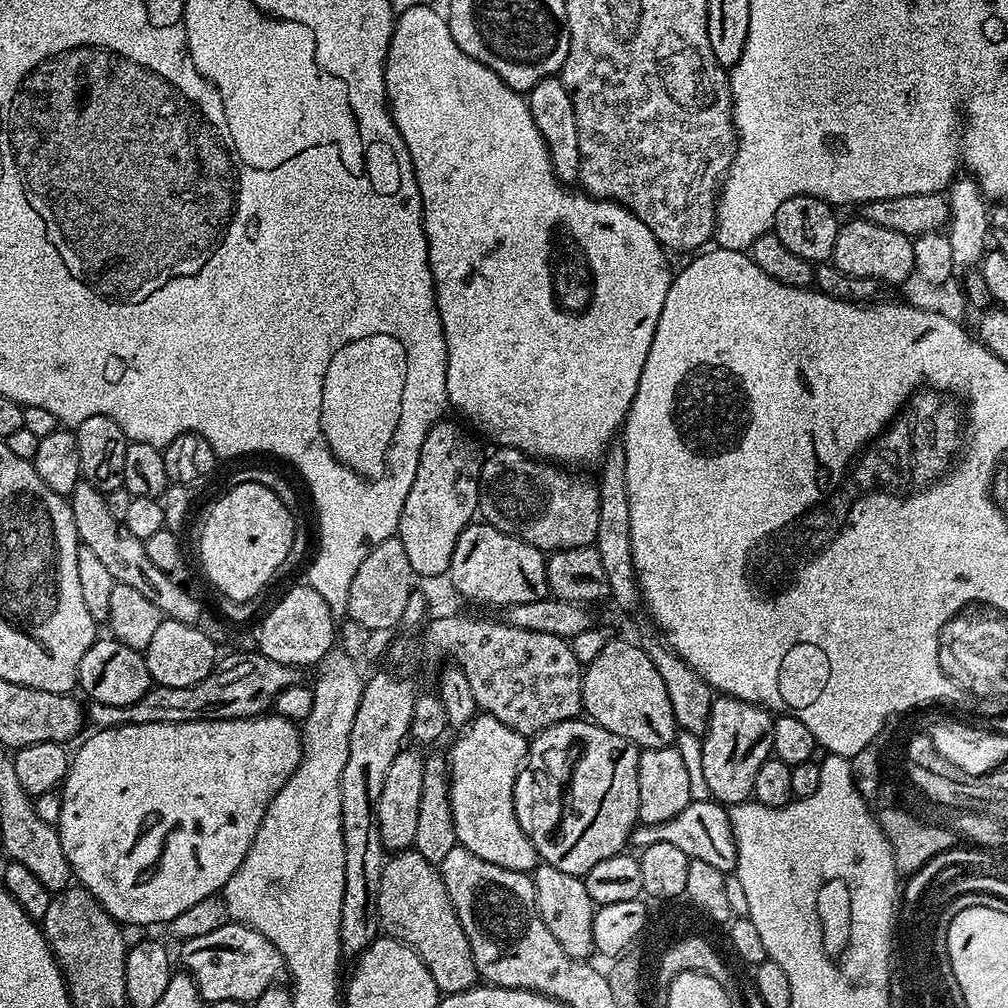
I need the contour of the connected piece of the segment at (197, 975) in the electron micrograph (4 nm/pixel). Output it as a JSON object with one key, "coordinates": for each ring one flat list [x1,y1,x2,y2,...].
{"coordinates":[[229,922,218,926,218,930,210,930,210,934,202,934,199,938,190,938,179,945,180,960,193,982,196,983,196,989,200,992,201,1001,209,1005,223,1000,243,1000,245,1002,254,1002,267,988,273,987,277,982,285,979,286,969,282,954,258,930,247,928,244,924]]}

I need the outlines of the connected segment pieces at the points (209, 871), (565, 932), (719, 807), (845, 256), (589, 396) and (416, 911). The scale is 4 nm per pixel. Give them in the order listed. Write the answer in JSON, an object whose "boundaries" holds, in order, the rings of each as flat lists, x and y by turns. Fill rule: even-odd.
{"boundaries":[[[275,714,181,724,120,724,116,728,102,728,91,734,93,736,83,737,84,745,77,752,71,753,68,773,64,775,64,783,59,789,62,812,58,831,62,854,66,854,66,862,71,866,72,875,79,887,85,888,121,925,166,926,174,918,178,918,178,914,190,910,190,906,198,906,202,898,217,895,226,886,226,882,230,882,234,870,242,866,270,802,294,774,300,764,302,751,301,729,285,716]],[[543,862,537,863,531,873,531,878,536,891,536,908,546,922,550,934,554,934,554,938,558,938,558,946,562,946,562,950,566,950,566,954,570,954,570,958,587,961,591,957,588,955,593,955,594,952,592,919,596,908,590,895,586,892,583,879,558,870,558,866,550,866]],[[706,799,694,800,688,803,682,814,676,814,661,824,640,824,632,829,631,847,643,850,654,846,654,842,671,842,682,854,686,854,689,860,707,862,714,866,719,872,732,874,736,871,738,862,738,850,736,849,736,838,732,823,728,817,729,809,721,804,719,800]],[[854,218,849,224,846,222,840,224,831,263,848,276,874,278,885,285,900,284,914,272,912,240,902,233,886,230,883,226,872,225,871,222,861,218]],[[429,5,412,6,395,17,396,29,392,32,392,40,390,36,386,44,384,95,388,97,392,120,412,159,412,169,424,207,428,268,432,271,436,305,446,338,446,394,449,405,453,409,456,407,478,431,485,432,493,440,493,445,517,448,529,458,541,462,555,462,560,466,592,463,595,465,615,441,612,439,615,436,617,439,634,402,638,378,642,378,642,366,646,366,646,354,650,354,650,342,654,342,654,330,658,330,658,318,662,318,662,306,666,306,666,294,672,285,674,268,668,265,669,253,664,245,658,242,658,238,654,238,650,226,646,226,646,222,639,220,621,204,616,204,613,200,598,200,583,190,561,184,552,169,546,142,542,134,538,134,538,126,534,126,527,99,510,86,506,86,506,82,502,82,502,78,498,78,494,70,462,51,450,34,445,13,435,12,433,8],[555,228,565,228,572,235,573,242,580,247,579,255,592,274,592,300,582,314,564,311,556,300,556,291,552,288,552,231]],[[405,850,385,859,376,895,376,917,387,935,410,946,418,958,422,958,441,993,465,992,477,987,480,972,474,966,474,954,466,930,462,930,462,922,458,922,458,914,450,902,439,867,426,862,422,854]]]}

